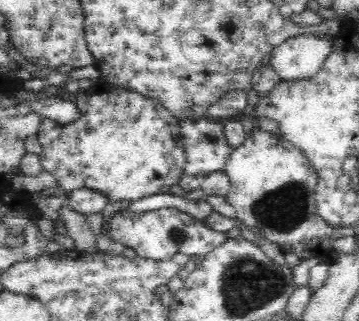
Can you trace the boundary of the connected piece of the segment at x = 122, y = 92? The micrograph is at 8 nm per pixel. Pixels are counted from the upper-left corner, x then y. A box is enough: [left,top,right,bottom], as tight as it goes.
[36,80,186,204]

